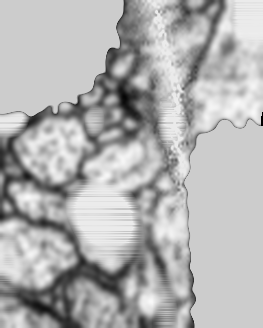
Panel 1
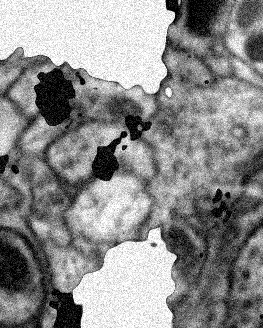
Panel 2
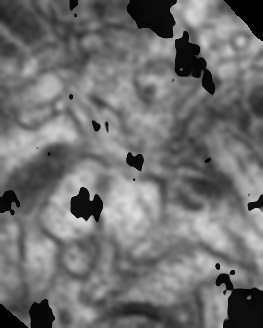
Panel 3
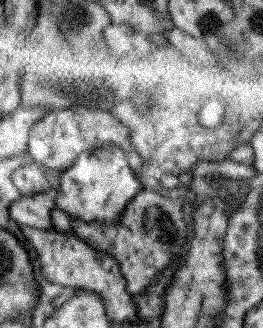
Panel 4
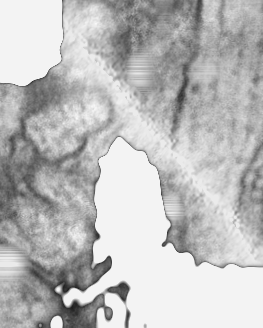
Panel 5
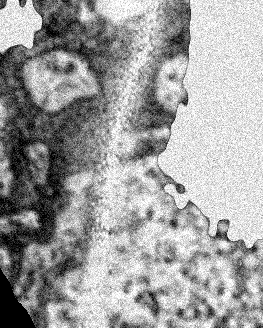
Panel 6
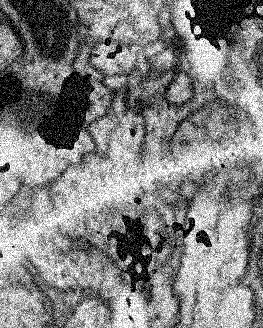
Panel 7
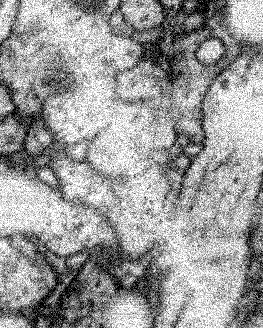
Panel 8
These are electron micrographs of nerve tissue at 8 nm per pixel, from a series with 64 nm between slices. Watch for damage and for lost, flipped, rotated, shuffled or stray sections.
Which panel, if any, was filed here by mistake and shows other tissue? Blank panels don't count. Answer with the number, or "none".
6

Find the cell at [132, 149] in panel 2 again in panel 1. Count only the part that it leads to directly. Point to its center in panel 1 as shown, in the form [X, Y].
[51, 150]

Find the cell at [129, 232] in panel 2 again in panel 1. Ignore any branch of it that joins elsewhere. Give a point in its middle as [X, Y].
[120, 170]

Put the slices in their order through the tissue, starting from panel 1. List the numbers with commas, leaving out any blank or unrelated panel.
1, 5, 8, 7, 3, 4, 2

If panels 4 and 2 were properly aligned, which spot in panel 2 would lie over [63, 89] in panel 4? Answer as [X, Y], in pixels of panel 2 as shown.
[85, 104]

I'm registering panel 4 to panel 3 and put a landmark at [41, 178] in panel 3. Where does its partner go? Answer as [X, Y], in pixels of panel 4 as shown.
[67, 88]

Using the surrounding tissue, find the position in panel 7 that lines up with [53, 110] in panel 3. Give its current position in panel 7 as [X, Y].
[104, 81]

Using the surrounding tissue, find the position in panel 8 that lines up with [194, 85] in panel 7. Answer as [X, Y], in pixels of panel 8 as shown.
[228, 49]

